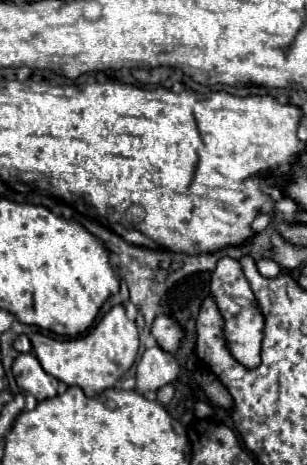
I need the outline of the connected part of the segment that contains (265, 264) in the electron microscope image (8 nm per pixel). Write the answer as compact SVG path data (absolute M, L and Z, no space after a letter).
M261 259L258 262L258 270L266 278L274 278L281 272L279 265L271 259Z

